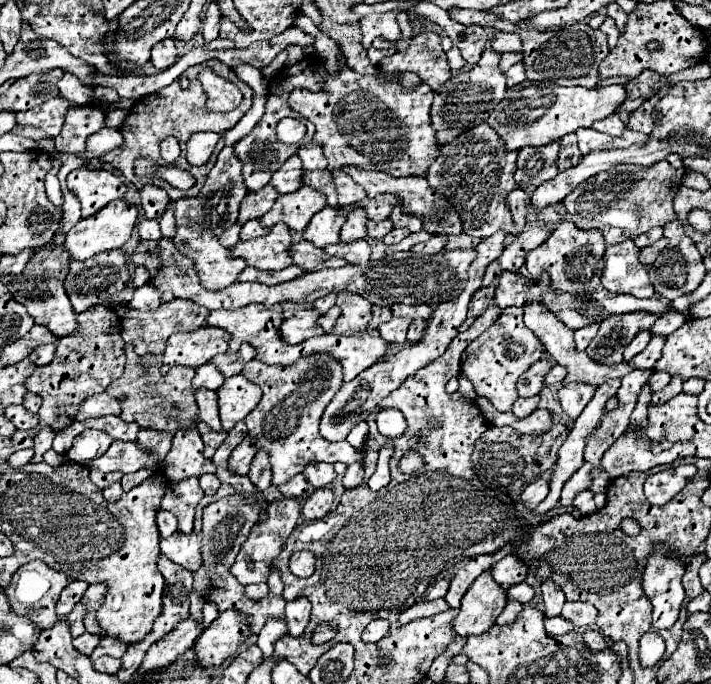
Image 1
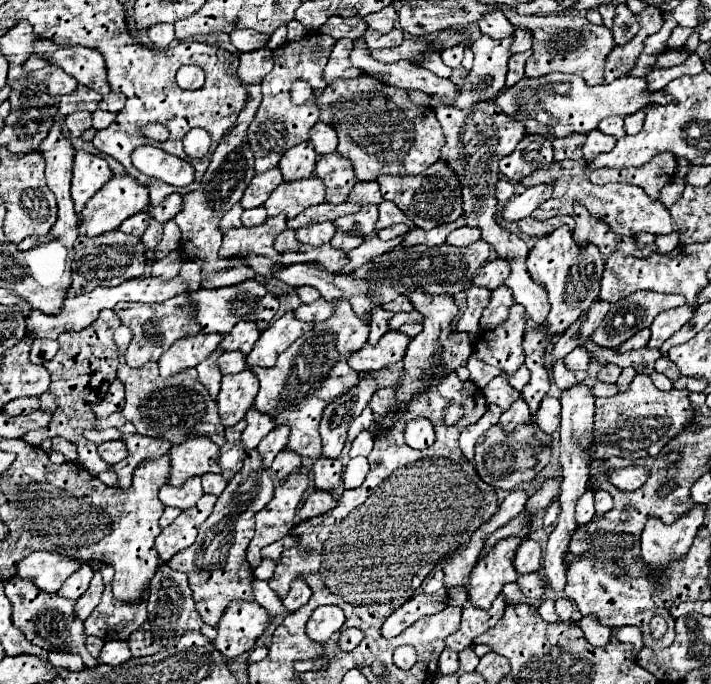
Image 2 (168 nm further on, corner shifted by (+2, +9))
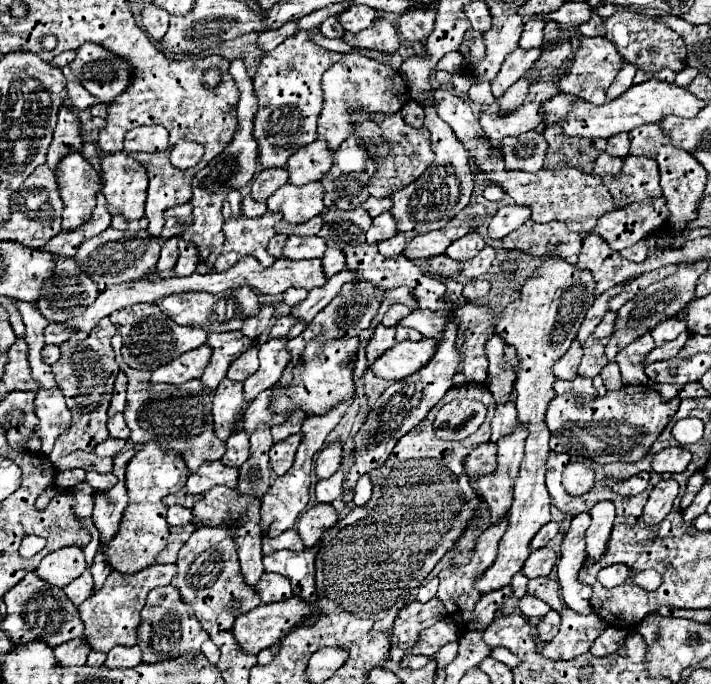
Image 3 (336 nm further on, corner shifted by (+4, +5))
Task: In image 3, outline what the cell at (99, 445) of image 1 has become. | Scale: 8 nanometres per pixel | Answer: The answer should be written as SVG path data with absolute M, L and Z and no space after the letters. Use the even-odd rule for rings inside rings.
M109 438L109 440L105 440L103 444L97 444L93 452L95 452L97 456L115 456L117 452L121 452L121 450L123 450L123 446L125 446L125 440Z

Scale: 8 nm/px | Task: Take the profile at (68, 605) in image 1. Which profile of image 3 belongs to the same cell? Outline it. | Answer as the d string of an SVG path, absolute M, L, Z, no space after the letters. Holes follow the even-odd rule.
M85 570L77 580L73 580L71 584L67 584L65 588L63 588L63 592L67 594L67 598L75 604L75 606L79 606L83 600L87 600L89 596L91 596L91 592L93 592L93 576L91 576L91 572L89 570Z

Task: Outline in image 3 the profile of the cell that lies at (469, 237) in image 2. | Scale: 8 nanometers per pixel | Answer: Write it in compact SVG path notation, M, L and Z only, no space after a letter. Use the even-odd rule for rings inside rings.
M471 232L471 234L455 240L445 252L447 252L447 256L451 256L455 260L469 260L475 254L479 254L483 250L483 246L485 246L483 238L477 232Z

